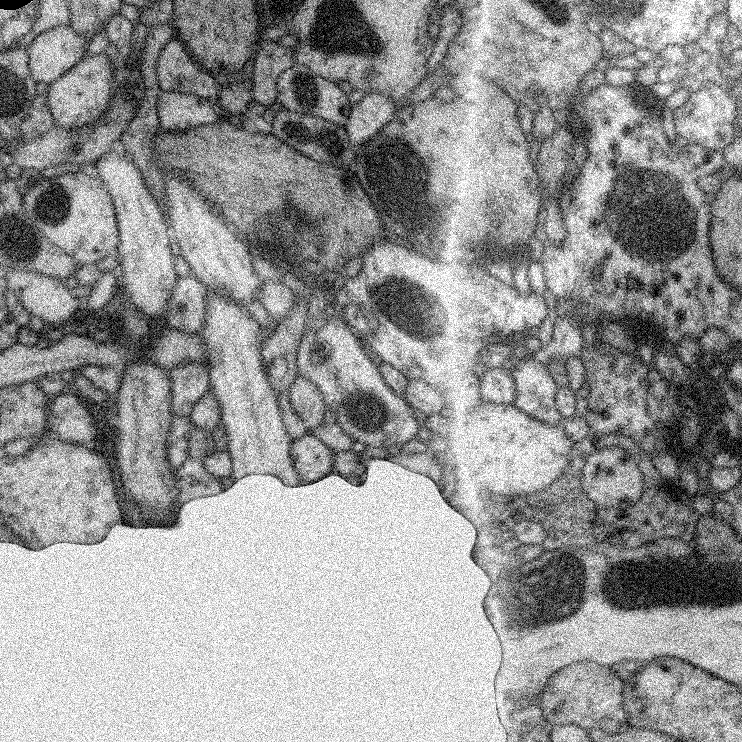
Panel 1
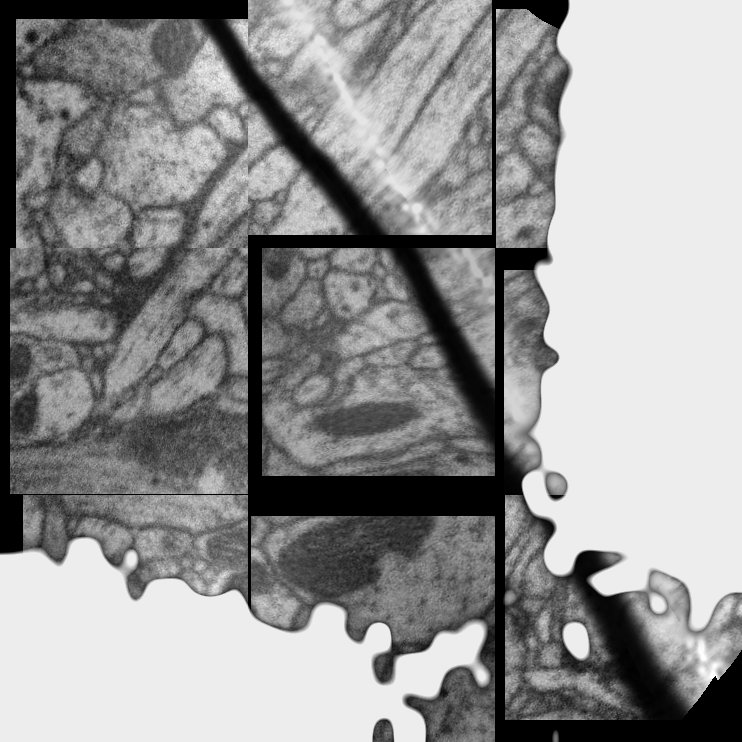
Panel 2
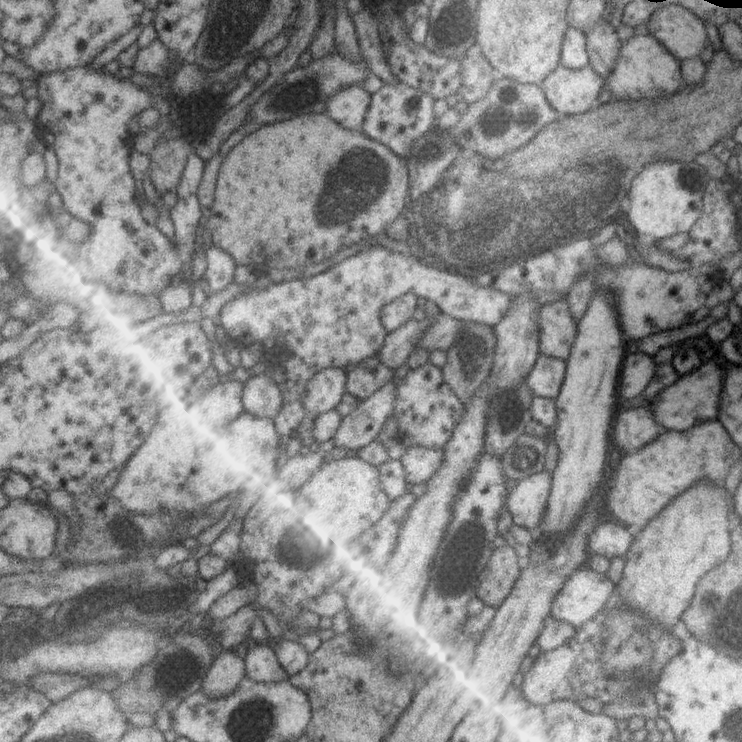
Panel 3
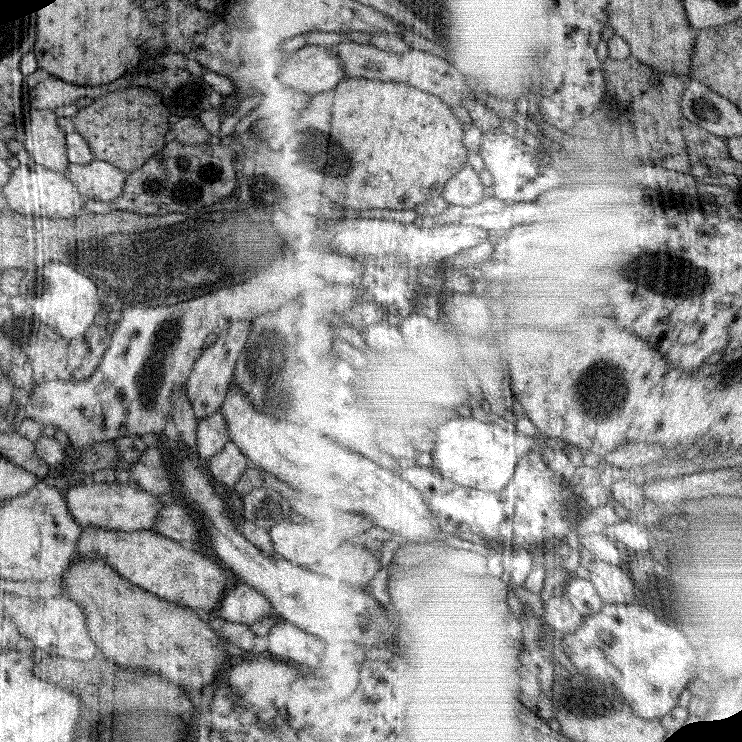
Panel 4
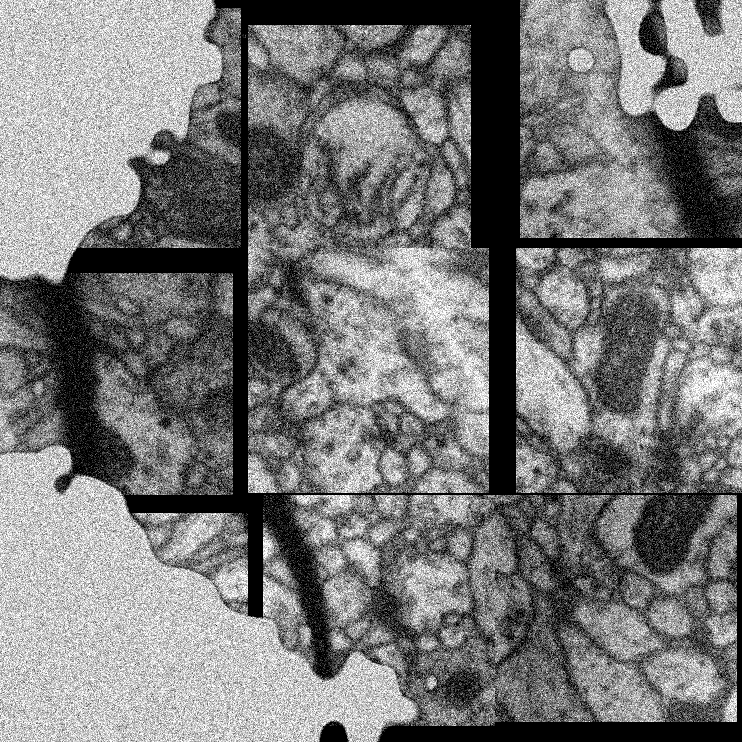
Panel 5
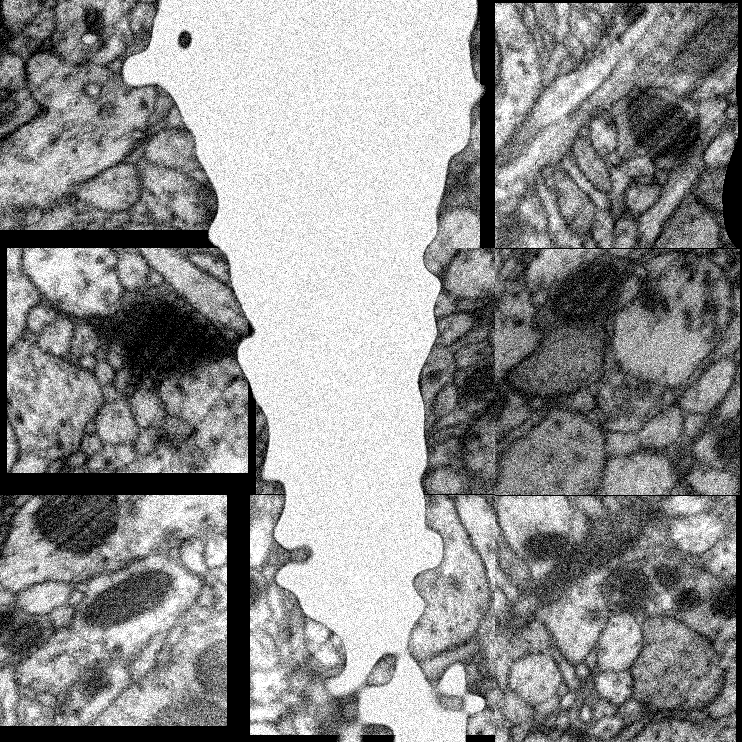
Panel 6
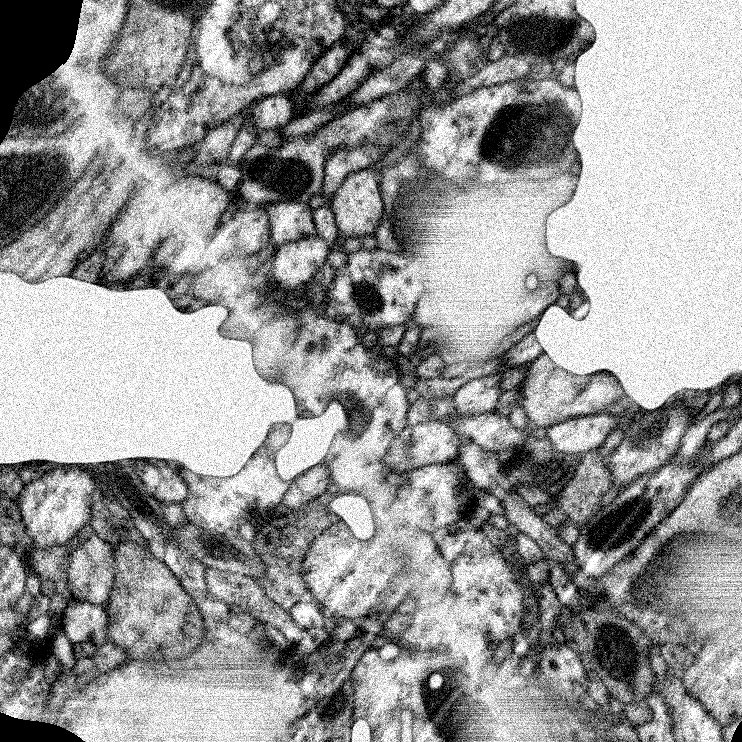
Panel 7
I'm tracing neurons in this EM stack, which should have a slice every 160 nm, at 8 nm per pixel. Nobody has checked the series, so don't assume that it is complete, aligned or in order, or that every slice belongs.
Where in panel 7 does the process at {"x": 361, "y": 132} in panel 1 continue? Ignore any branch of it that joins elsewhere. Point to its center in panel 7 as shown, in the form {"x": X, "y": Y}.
{"x": 432, "y": 728}

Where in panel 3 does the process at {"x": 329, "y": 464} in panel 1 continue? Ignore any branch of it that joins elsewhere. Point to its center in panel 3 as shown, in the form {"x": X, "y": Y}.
{"x": 419, "y": 463}

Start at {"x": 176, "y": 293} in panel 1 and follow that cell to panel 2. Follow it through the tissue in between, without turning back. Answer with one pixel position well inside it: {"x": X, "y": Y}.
{"x": 188, "y": 337}

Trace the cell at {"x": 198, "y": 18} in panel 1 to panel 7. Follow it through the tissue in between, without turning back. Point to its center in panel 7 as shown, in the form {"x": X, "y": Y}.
{"x": 155, "y": 615}

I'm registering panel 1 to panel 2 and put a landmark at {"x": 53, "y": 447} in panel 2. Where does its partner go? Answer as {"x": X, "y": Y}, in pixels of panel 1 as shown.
{"x": 101, "y": 175}

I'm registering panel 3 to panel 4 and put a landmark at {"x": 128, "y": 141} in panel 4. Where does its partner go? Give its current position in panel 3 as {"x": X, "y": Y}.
{"x": 520, "y": 55}

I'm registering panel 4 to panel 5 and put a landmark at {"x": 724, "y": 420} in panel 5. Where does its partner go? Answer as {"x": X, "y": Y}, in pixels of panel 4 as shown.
{"x": 542, "y": 600}

